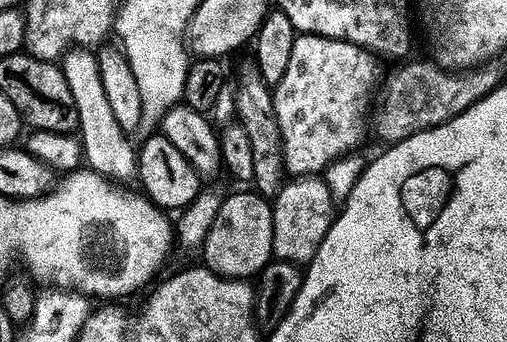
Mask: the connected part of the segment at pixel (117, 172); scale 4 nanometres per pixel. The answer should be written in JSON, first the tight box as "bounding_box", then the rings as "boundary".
{"bounding_box":[62,49,139,183],"boundary":[[[74,49],[65,54],[62,61],[68,64],[68,71],[72,71],[71,97],[82,131],[80,140],[89,170],[116,183],[134,179],[139,172],[138,151],[135,144],[133,147],[129,142],[131,140],[116,121],[116,116],[110,108],[97,56],[86,49]]]}

